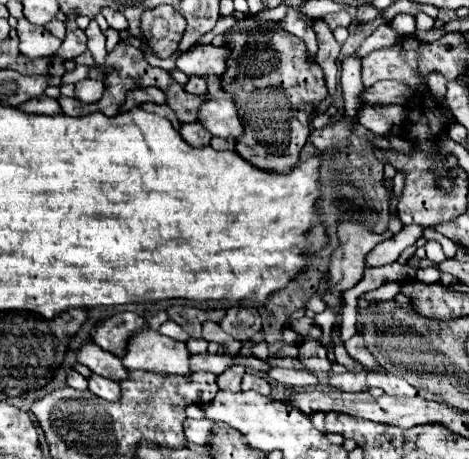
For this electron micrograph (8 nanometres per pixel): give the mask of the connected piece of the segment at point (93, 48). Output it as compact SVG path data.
M94 19L90 21L84 32L88 38L87 48L92 53L96 66L98 66L102 72L106 72L106 70L104 70L104 68L106 68L104 62L107 51L105 48L106 38L104 33Z

